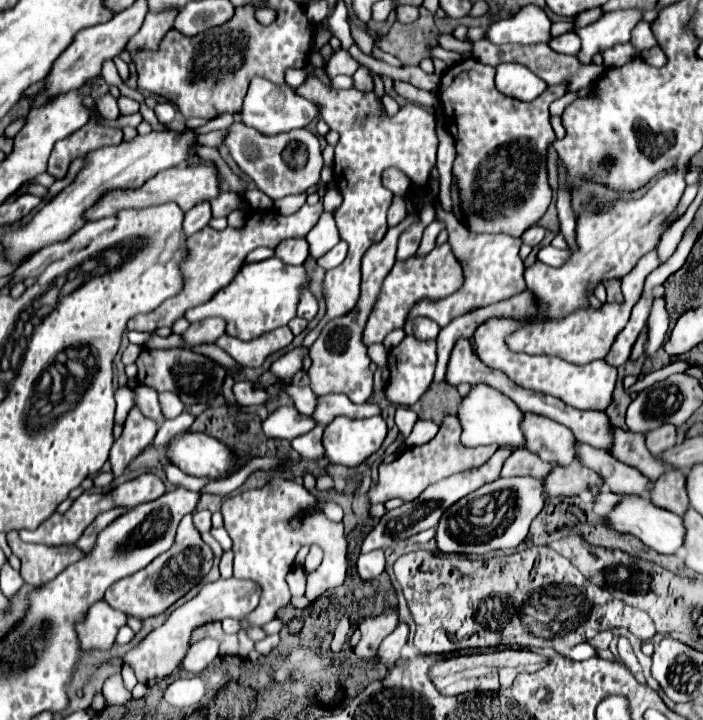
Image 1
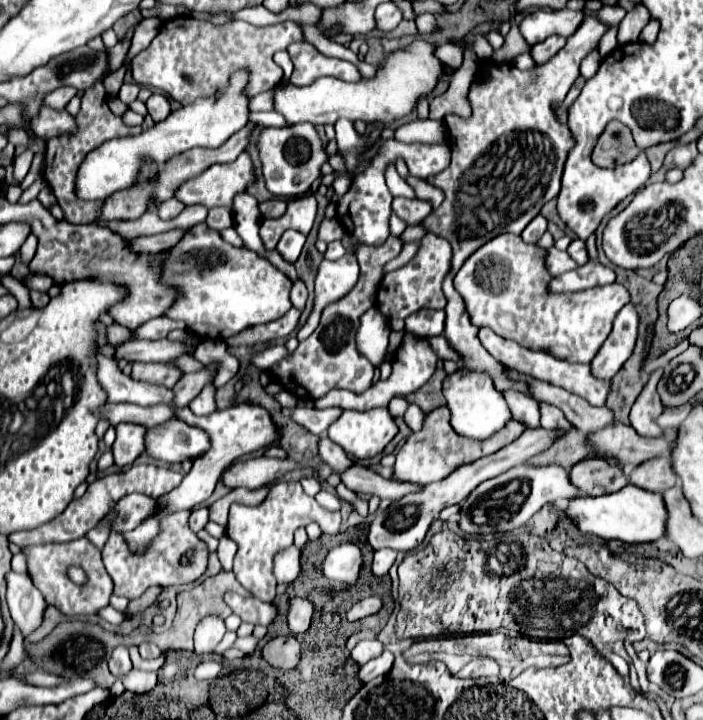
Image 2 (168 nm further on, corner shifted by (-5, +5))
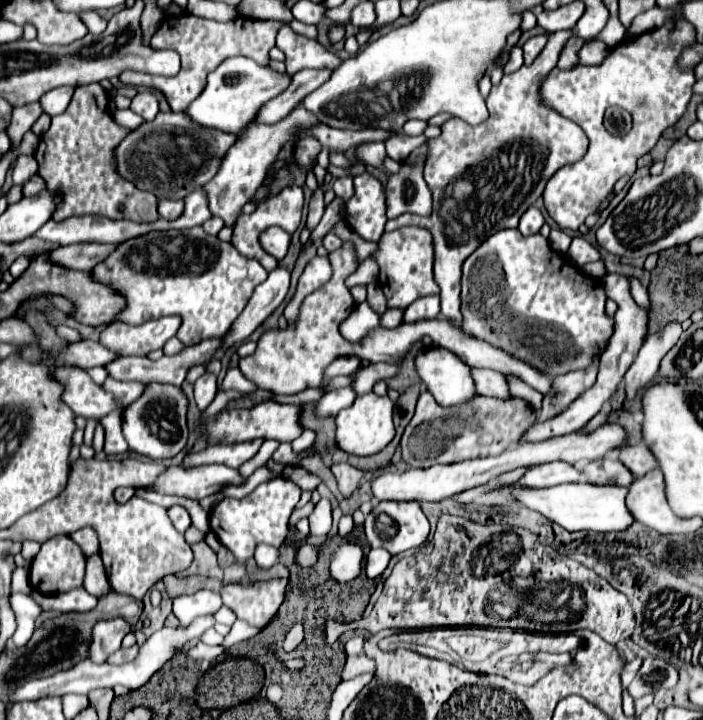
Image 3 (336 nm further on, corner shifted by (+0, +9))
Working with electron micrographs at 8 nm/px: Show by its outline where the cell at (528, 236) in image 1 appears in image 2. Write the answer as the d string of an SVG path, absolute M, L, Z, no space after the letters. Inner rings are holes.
M537 215L523 231L523 241L527 243L537 243L541 239L541 235L547 231L547 219L543 215Z

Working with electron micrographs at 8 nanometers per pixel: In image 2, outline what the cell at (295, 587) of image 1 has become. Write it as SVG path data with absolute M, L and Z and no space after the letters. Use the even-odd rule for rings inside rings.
M295 545L277 553L273 573L278 584L291 583L299 576L300 556L301 552Z

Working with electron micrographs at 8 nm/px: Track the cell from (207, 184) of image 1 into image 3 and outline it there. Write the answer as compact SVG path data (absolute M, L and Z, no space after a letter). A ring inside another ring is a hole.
M296 107L292 111L292 115L288 115L286 119L282 119L282 123L274 123L274 125L252 125L250 131L242 137L242 141L234 143L228 153L222 157L220 169L216 173L216 177L206 183L204 187L200 187L206 197L208 197L208 205L212 215L218 215L224 219L226 225L234 225L238 211L252 199L252 195L256 193L256 189L262 185L262 179L266 177L266 169L268 165L276 159L280 147L298 135L298 125L316 125L318 121L314 121L314 117L310 113L306 113L306 109Z

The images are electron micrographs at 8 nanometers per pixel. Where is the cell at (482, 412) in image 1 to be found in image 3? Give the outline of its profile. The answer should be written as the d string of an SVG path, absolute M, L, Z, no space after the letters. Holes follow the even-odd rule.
M430 349L420 353L416 357L416 369L442 407L464 405L478 395L470 367L450 351Z

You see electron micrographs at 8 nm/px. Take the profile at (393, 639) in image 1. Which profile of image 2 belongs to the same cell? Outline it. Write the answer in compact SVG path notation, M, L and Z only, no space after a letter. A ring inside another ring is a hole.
M383 651L379 657L371 659L367 665L363 665L363 667L359 669L357 677L359 677L359 681L365 685L365 683L369 683L369 681L375 679L375 677L385 675L385 673L391 669L391 665L393 665L393 653Z

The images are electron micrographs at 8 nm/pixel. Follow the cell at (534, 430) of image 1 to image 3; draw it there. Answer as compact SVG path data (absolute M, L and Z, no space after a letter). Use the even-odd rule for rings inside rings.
M472 369L474 371L474 381L476 381L476 387L478 387L478 393L484 395L484 397L496 397L496 399L510 399L510 391L508 391L508 383L506 383L506 377L504 375L498 375L498 371L478 371L478 369Z

